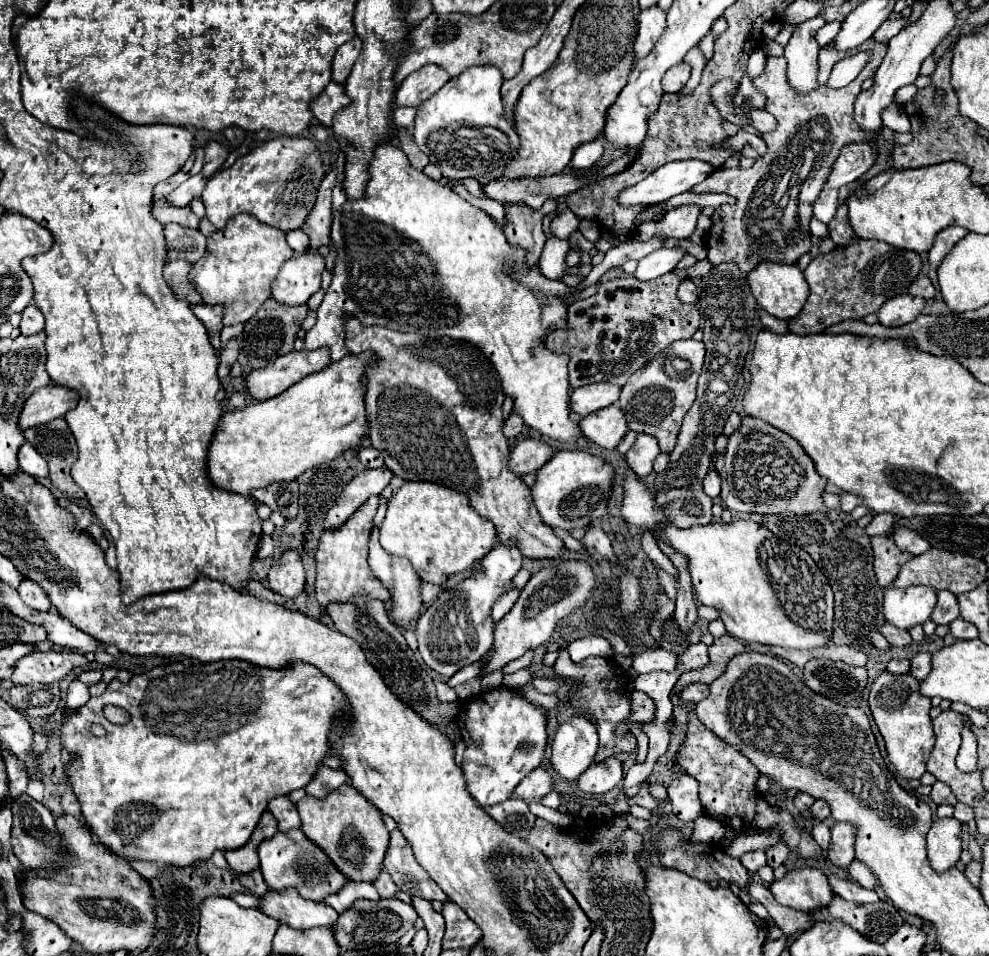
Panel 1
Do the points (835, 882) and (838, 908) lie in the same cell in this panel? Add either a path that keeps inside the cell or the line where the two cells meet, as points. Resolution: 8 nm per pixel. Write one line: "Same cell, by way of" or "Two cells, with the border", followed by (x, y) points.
Two cells, with the border (833, 893), (838, 894), (838, 896), (841, 896), (842, 898), (849, 900), (850, 902), (856, 902), (856, 904), (876, 903), (880, 900)

